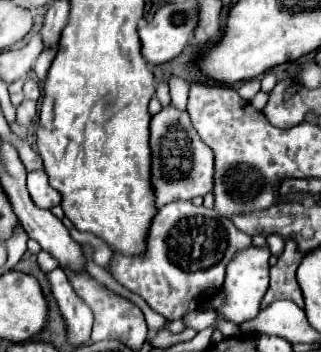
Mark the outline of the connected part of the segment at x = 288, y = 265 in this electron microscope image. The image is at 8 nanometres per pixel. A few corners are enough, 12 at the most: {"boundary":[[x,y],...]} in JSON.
{"boundary":[[287,240],[284,253],[270,268],[268,293],[272,301],[290,299],[304,309],[296,271],[304,253]]}

